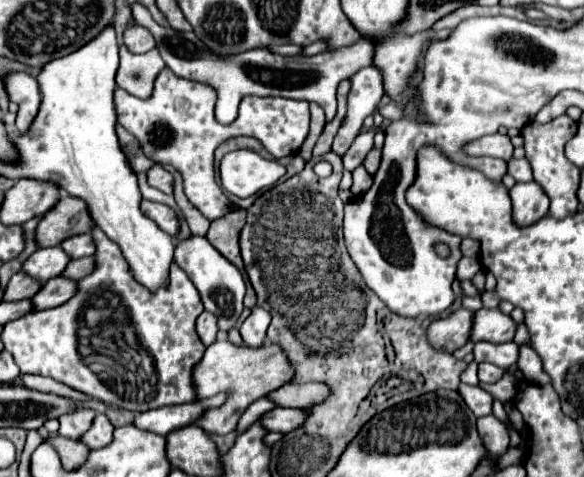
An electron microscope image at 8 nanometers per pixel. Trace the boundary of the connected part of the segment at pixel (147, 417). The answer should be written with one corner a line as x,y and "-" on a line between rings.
216,395
214,399
208,399
206,403
184,403
184,405
150,409
136,415
134,425
146,431
154,431
158,435
168,435
170,431
180,429
182,425
194,423
194,419
202,415
202,407
218,407
218,403
222,403
222,395

